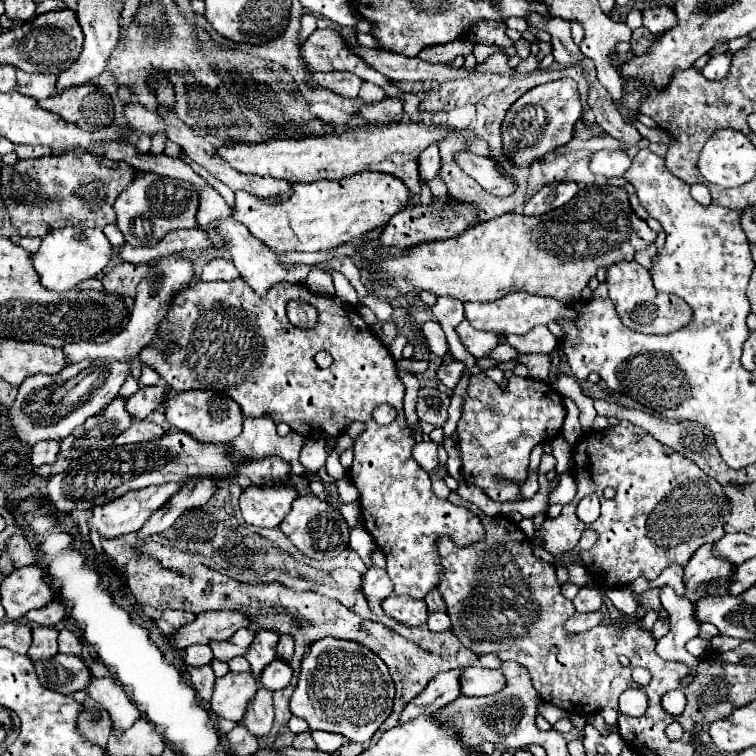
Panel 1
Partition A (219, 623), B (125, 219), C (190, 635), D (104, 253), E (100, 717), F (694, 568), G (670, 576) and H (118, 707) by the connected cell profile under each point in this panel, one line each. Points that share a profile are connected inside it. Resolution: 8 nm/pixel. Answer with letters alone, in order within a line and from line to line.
A C
B
D
E
F
G
H

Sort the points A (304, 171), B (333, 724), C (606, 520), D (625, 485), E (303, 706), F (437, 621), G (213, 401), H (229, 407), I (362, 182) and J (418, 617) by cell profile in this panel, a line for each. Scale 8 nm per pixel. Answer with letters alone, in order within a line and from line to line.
A
B E
C D
F
G H
I
J

